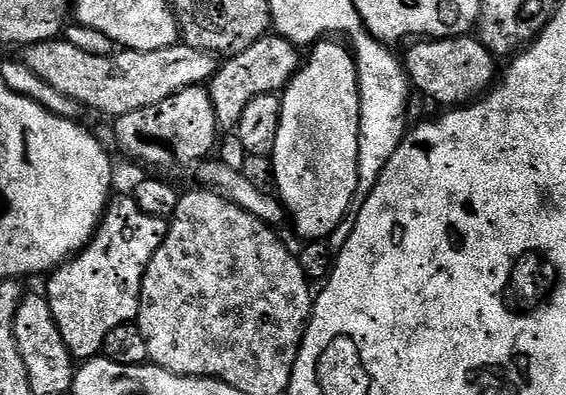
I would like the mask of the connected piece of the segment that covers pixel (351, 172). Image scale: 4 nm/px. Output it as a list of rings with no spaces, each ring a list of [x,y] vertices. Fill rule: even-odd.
[[[321,41],[309,53],[280,96],[281,120],[271,152],[273,182],[294,229],[305,241],[325,241],[357,199],[361,98],[357,61],[344,42]]]

